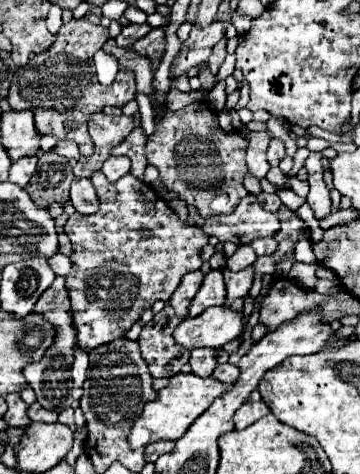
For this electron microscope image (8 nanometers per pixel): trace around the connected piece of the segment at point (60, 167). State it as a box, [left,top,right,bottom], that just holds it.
[25,153,73,207]

